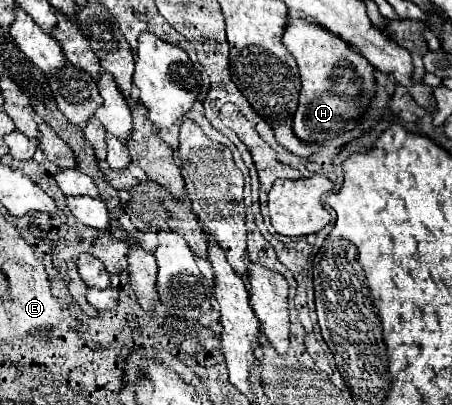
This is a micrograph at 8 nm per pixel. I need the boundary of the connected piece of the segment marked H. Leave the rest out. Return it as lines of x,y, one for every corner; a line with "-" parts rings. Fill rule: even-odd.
287,17
283,45
295,57
301,73
301,95
293,115
295,135
303,141
319,143
331,139
335,133
353,129
375,93
373,65
369,65
369,61
365,61
347,41
301,17

